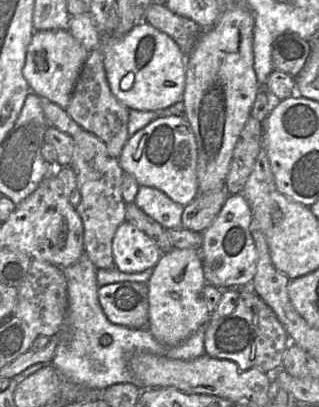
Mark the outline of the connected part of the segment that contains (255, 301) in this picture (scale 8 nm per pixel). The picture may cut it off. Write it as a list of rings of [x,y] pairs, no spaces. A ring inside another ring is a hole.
[[[251,285],[239,289],[236,308],[227,316],[209,319],[205,325],[205,354],[234,362],[240,369],[258,368],[274,373],[281,368],[289,337],[273,310],[256,294]]]

